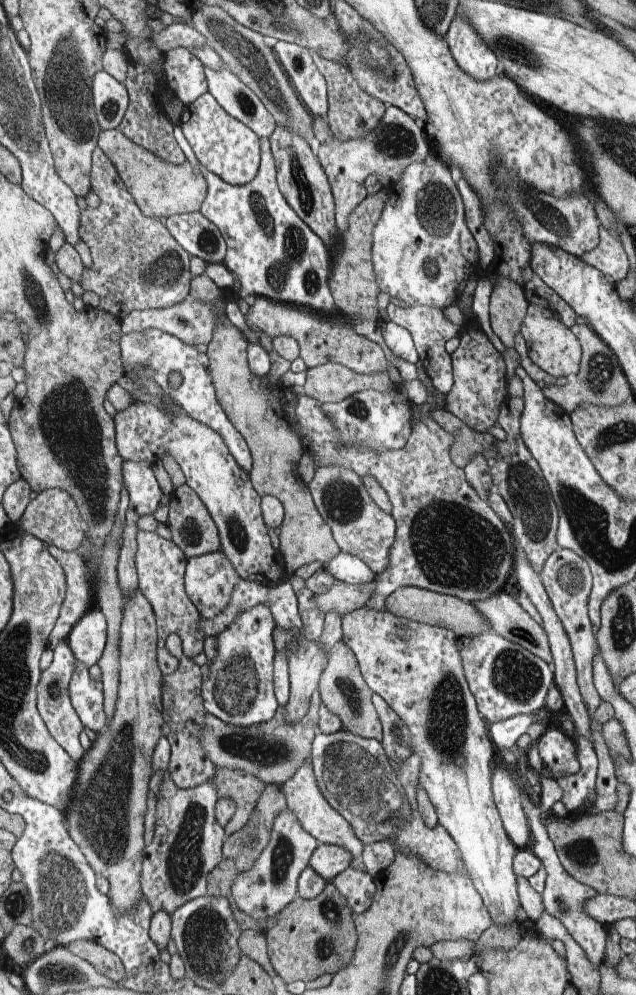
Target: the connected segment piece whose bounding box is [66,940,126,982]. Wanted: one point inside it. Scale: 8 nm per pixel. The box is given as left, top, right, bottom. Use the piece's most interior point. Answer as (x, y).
(106, 963)

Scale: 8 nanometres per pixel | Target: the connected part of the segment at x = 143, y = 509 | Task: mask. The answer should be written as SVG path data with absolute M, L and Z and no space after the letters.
M126 461L122 469L128 487L130 504L140 516L152 514L160 502L160 488L146 461Z

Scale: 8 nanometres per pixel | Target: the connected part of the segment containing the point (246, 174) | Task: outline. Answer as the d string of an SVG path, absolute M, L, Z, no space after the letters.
M204 94L184 106L178 126L183 130L198 162L231 185L244 186L254 180L261 166L261 138L240 122L212 94Z

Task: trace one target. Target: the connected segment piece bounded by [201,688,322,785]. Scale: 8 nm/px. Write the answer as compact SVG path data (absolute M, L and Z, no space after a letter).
M316 688L310 697L308 712L295 724L286 718L285 706L279 708L276 716L268 722L247 727L230 725L207 713L205 727L201 730L201 741L216 767L254 775L268 785L283 785L312 757L312 742L319 733L321 704L320 692Z

